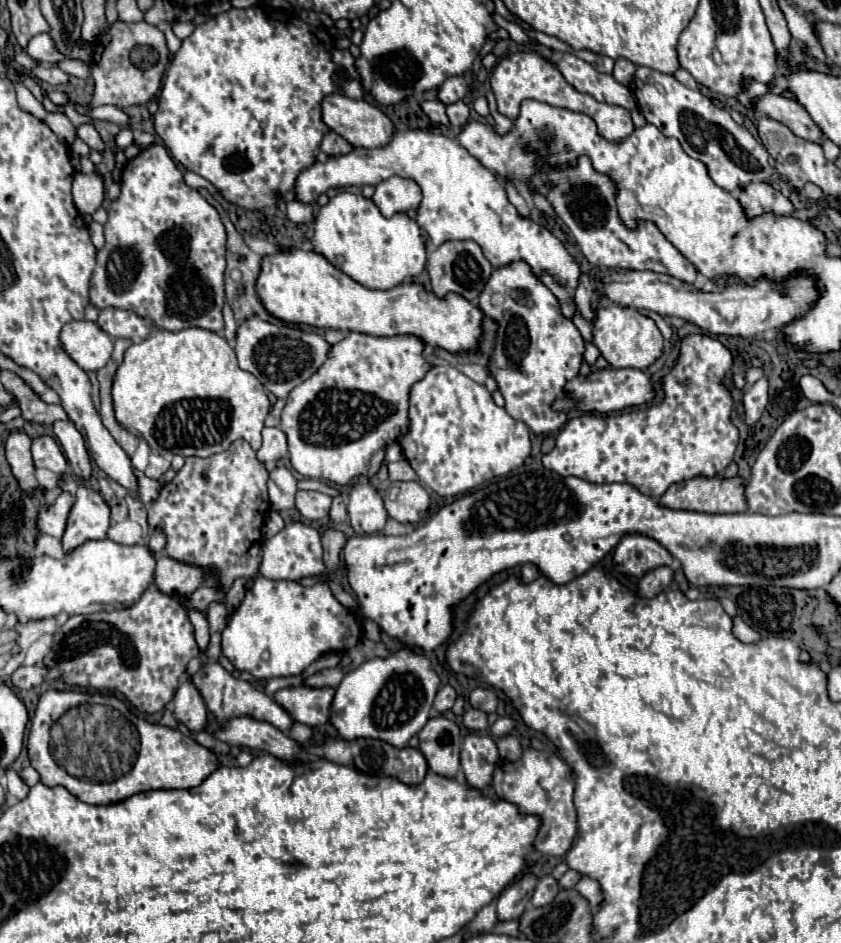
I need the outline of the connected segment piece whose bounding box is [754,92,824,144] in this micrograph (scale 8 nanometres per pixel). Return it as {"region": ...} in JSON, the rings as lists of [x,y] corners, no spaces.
{"region":[[[768,92],[766,96],[762,96],[756,102],[754,114],[758,118],[760,116],[768,116],[772,120],[778,120],[778,122],[786,124],[798,138],[810,140],[814,144],[822,144],[824,142],[822,130],[814,124],[814,120],[806,112],[806,108],[802,108],[802,104],[798,104],[794,100],[788,100],[784,96]]]}

